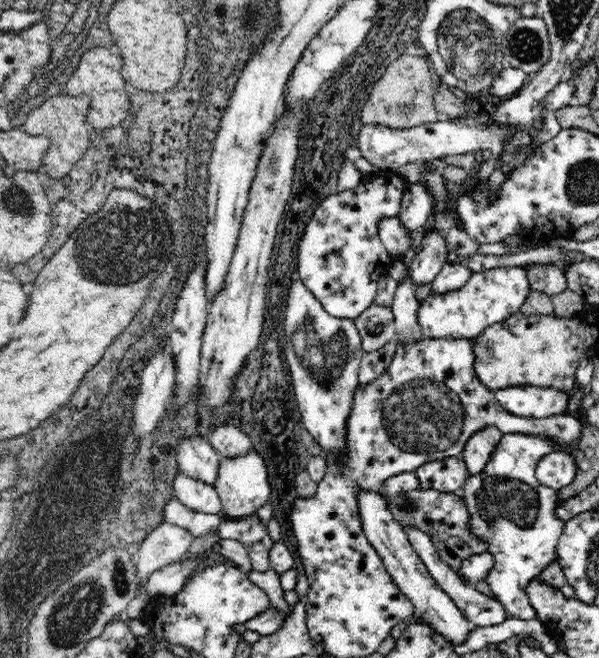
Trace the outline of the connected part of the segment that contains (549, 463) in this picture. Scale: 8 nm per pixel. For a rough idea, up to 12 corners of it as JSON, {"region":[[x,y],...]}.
{"region":[[552,452],[538,462],[535,476],[549,490],[575,481],[571,454]]}

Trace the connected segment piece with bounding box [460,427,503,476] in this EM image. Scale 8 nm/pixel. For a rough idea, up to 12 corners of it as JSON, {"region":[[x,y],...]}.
{"region":[[494,428],[476,432],[460,457],[469,476],[487,466],[503,433]]}

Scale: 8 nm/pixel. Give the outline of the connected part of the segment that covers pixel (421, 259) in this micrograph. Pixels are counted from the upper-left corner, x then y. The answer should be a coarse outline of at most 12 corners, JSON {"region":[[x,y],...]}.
{"region":[[428,228],[408,268],[418,286],[431,283],[446,260],[442,233]]}

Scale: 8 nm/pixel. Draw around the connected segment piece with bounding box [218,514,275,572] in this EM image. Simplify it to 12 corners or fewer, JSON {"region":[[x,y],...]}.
{"region":[[256,514],[223,516],[219,539],[240,540],[252,569],[271,568],[275,544]]}

